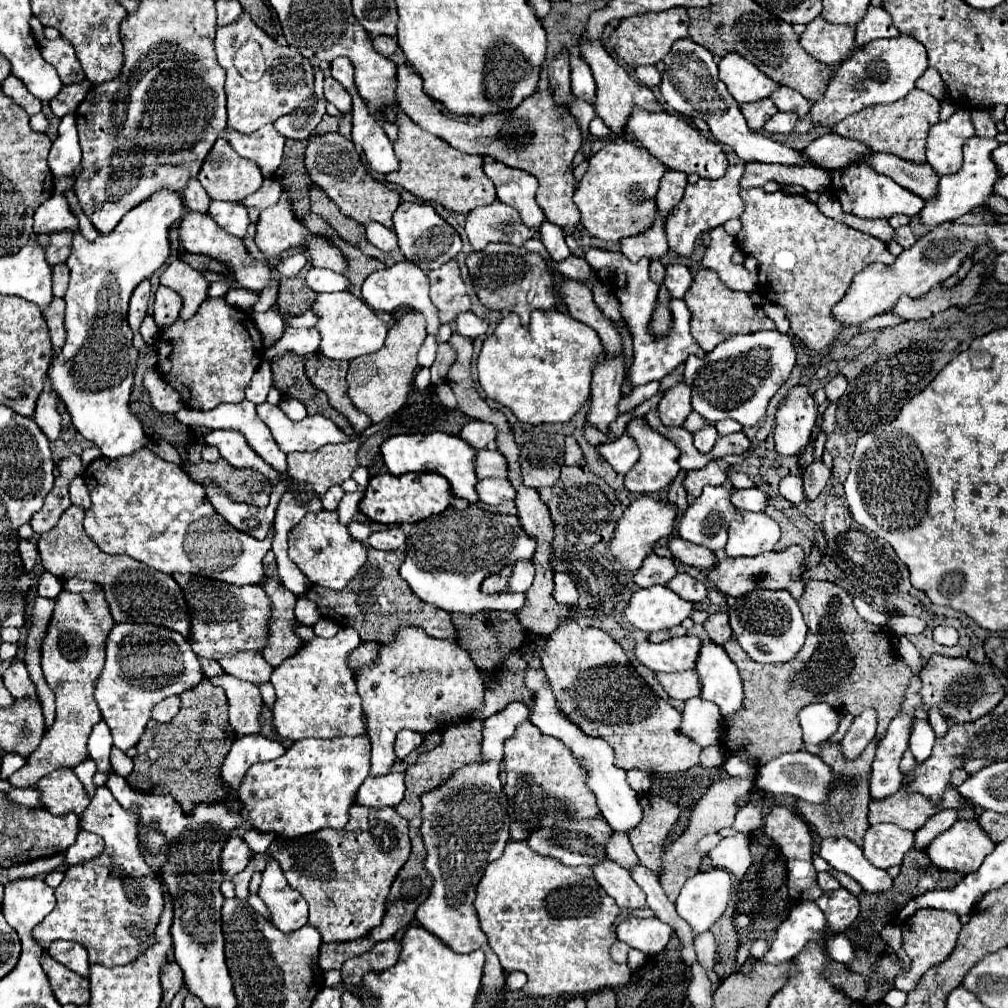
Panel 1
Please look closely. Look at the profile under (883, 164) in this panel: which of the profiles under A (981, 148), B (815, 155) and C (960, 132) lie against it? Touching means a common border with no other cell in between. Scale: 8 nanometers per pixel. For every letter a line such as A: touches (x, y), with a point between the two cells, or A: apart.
A: touches (936, 188)
B: touches (862, 156)
C: touches (932, 168)

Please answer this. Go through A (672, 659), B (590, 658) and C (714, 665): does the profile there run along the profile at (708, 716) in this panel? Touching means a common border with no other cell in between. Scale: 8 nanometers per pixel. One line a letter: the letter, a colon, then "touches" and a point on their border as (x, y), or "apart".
A: apart
B: touches (685, 735)
C: touches (714, 703)

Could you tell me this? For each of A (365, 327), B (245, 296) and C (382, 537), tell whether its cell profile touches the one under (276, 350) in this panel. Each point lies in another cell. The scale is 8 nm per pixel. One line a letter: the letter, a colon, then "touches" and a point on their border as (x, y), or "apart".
A: touches (318, 337)
B: apart
C: apart

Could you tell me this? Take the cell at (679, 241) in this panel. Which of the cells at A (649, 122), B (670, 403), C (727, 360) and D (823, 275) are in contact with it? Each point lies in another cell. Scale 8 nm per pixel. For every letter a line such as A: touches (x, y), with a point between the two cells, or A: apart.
A: touches (716, 178)
B: apart
C: apart
D: touches (743, 203)

